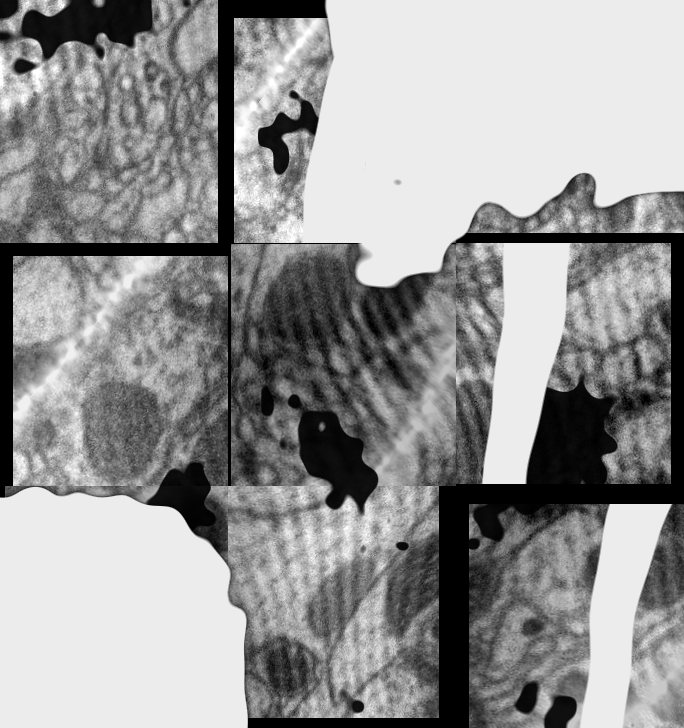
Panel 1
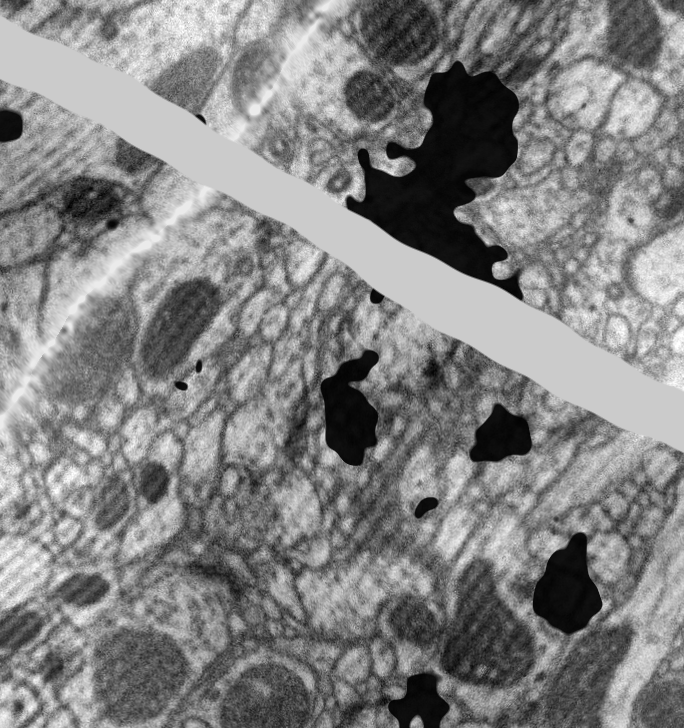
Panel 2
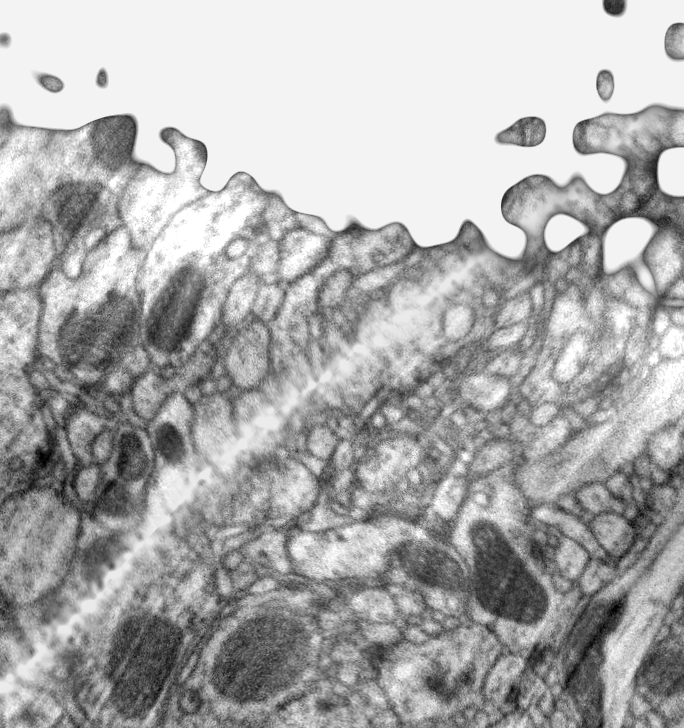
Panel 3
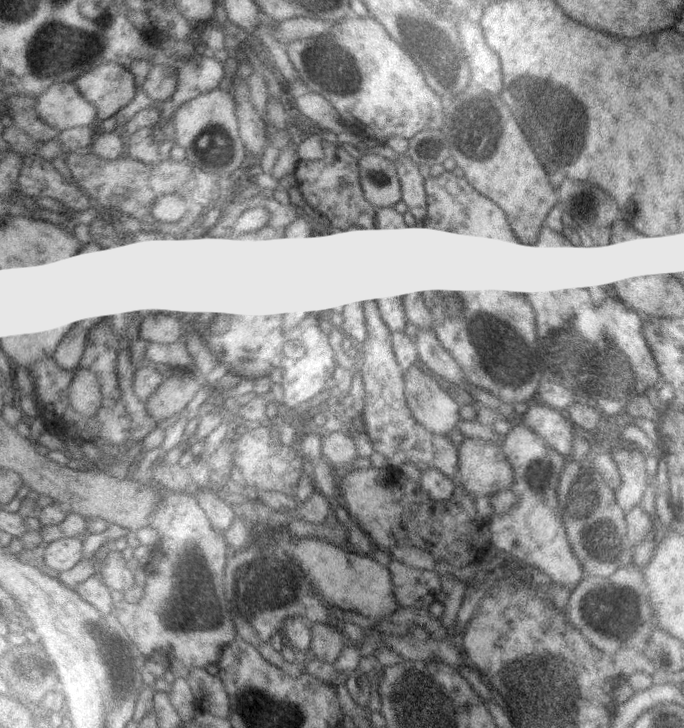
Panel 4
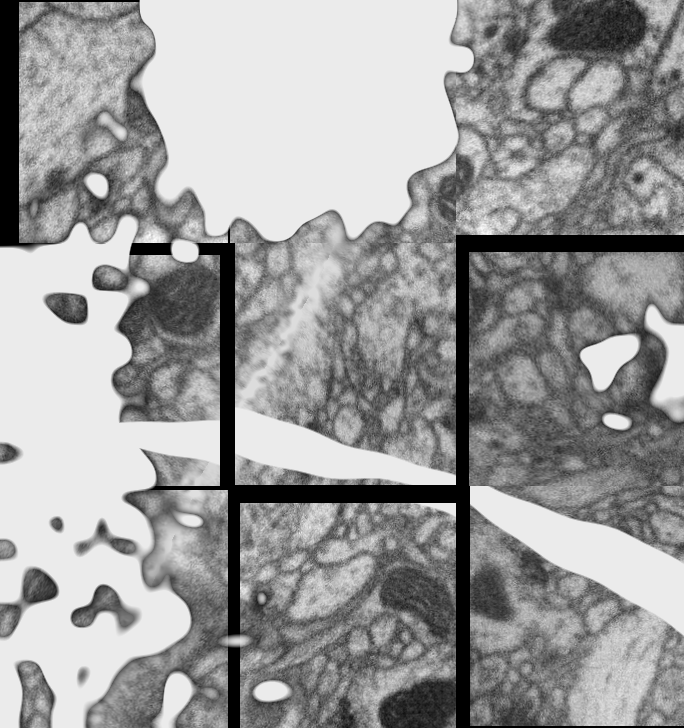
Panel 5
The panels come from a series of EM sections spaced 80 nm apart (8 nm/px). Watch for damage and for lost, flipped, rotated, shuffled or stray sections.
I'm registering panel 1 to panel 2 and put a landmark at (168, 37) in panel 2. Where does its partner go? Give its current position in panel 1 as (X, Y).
(329, 544)

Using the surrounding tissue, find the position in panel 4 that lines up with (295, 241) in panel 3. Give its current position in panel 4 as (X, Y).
(390, 216)

